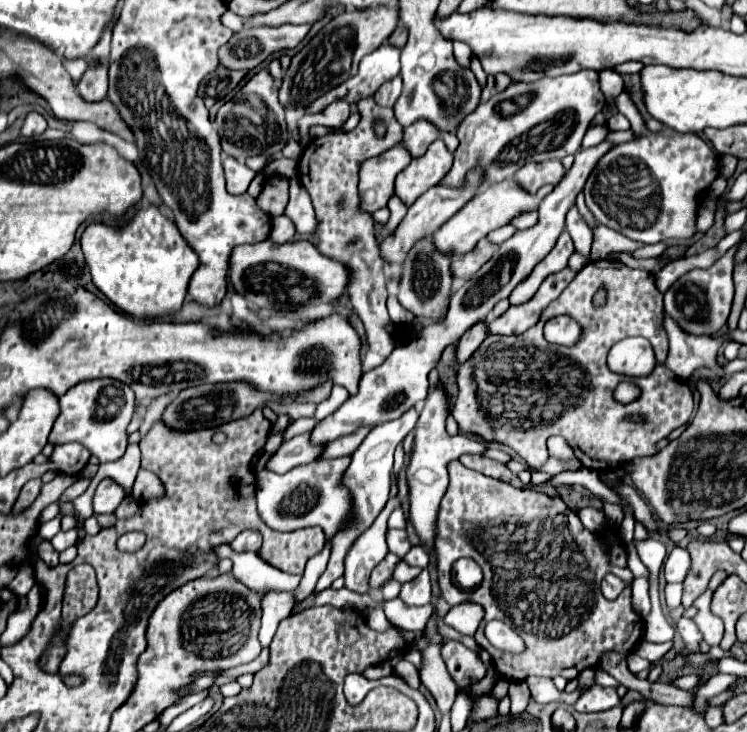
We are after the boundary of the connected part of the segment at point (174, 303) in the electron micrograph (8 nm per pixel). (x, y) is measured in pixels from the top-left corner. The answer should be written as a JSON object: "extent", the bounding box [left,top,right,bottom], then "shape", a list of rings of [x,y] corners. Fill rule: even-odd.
{"extent":[80,206,198,318],"shape":[[[158,206],[138,210],[128,224],[120,228],[102,222],[88,224],[80,244],[94,286],[120,310],[134,318],[152,318],[182,308],[188,282],[198,268],[198,254],[194,254],[176,224],[166,218]]]}

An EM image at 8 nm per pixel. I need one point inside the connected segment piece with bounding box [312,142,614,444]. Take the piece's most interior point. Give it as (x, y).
(386, 392)

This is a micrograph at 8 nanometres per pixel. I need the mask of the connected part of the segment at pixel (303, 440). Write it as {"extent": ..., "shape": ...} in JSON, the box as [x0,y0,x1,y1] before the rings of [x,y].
{"extent":[266,432,326,474],"shape":[[[304,432],[304,434],[290,438],[288,442],[284,442],[278,448],[278,452],[274,452],[274,456],[268,460],[266,468],[276,474],[282,474],[282,472],[292,470],[294,466],[300,466],[300,464],[320,458],[322,450],[326,450],[326,444],[314,446],[310,442],[310,432]]]}

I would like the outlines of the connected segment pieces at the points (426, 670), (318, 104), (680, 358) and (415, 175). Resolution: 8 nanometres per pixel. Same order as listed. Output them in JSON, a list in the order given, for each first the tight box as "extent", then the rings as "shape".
[{"extent":[420,616,458,716],"shape":[[[434,616],[428,622],[424,636],[430,640],[430,644],[422,652],[424,654],[424,662],[422,662],[420,680],[430,690],[430,694],[436,700],[436,706],[438,706],[440,714],[444,716],[452,708],[452,704],[456,700],[456,694],[458,694],[458,688],[452,682],[452,678],[450,678],[448,670],[446,670],[446,664],[444,664],[444,660],[440,656],[440,640],[442,640],[442,636],[436,632]]]},{"extent":[308,42,400,112],"shape":[[[384,42],[378,50],[362,58],[360,70],[354,78],[322,94],[322,98],[316,98],[308,106],[308,112],[320,112],[334,100],[346,100],[350,104],[356,104],[360,98],[374,94],[384,82],[392,80],[396,74],[400,74],[400,48]]]},{"extent":[664,316,728,378],"shape":[[[664,316],[664,330],[670,338],[670,354],[666,366],[678,374],[678,378],[690,378],[690,374],[702,366],[722,374],[722,368],[716,362],[716,352],[728,340],[728,334],[724,334],[724,338],[692,336],[682,332],[680,326],[668,316]]]},{"extent":[396,140,452,206],"shape":[[[434,140],[422,158],[414,158],[396,178],[396,194],[412,206],[430,186],[438,184],[452,166],[452,152],[448,152],[442,140]]]}]

